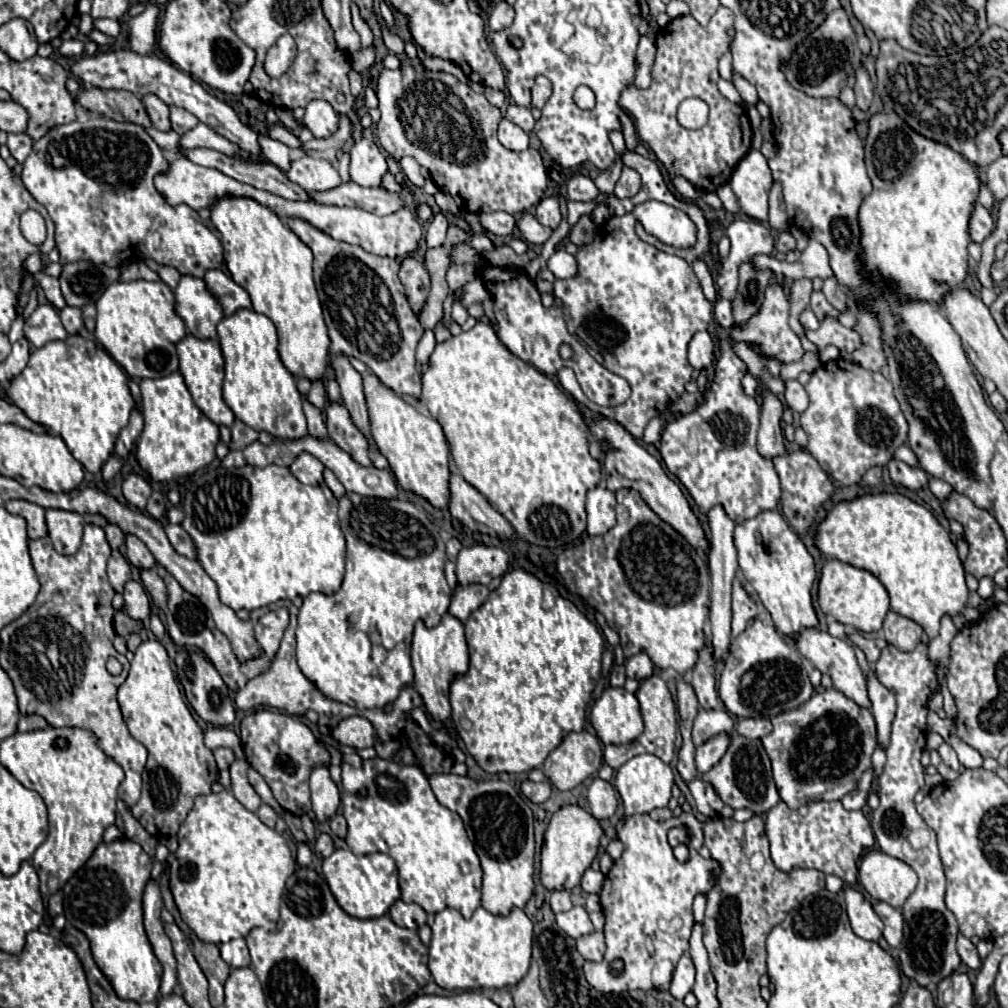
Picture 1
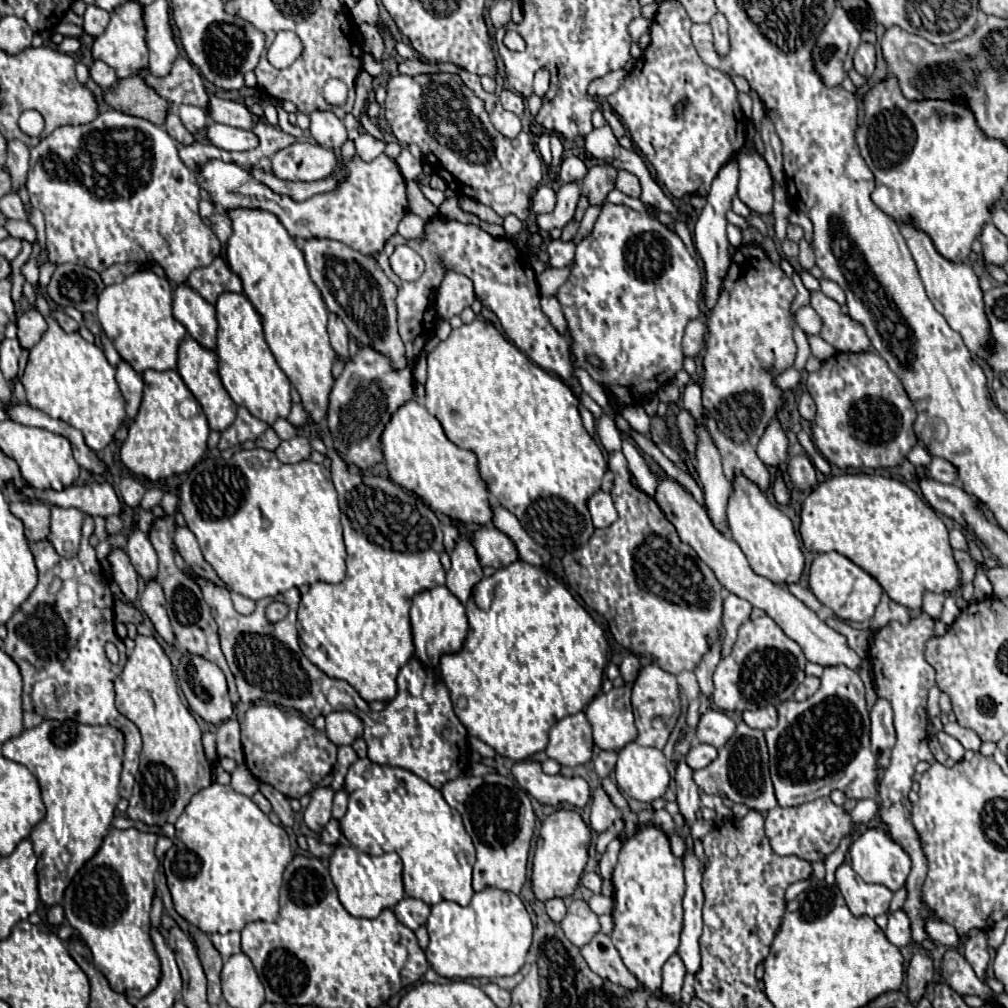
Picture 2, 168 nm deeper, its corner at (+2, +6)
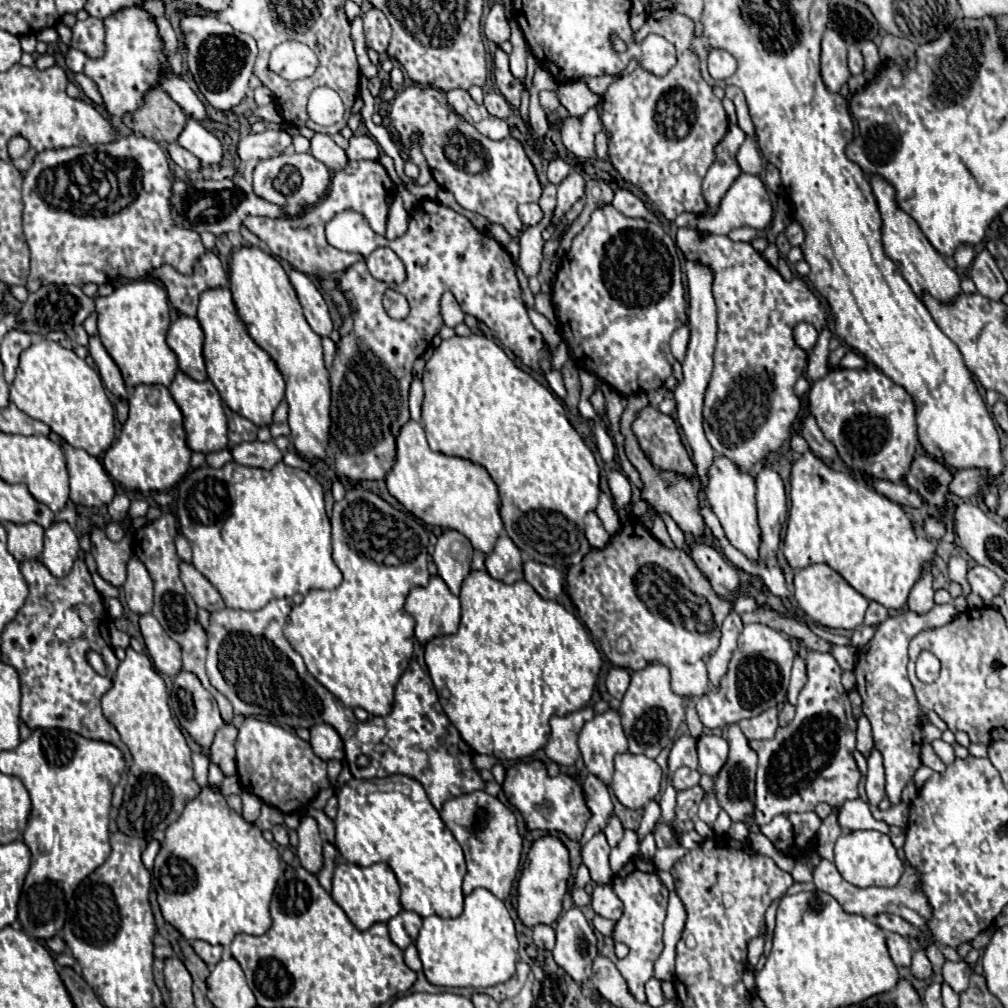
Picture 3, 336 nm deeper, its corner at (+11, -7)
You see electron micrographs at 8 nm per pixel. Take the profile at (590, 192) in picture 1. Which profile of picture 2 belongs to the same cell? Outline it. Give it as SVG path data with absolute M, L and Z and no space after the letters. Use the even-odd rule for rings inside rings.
M565 157L563 159L561 169L559 169L559 179L563 183L581 181L585 175L587 175L587 167L585 167L585 163L581 159L577 159L577 157Z

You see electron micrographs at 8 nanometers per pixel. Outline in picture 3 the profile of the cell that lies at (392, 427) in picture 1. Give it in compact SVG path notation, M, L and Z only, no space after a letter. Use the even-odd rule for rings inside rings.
M410 420L396 438L396 464L386 476L386 486L388 492L416 518L430 526L456 528L476 550L484 554L494 550L496 540L504 530L498 486L490 474L470 460L432 452L426 442L424 428L414 420Z

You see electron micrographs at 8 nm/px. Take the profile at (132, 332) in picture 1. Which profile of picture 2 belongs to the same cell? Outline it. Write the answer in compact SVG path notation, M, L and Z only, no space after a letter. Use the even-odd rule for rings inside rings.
M151 269L129 275L123 283L109 285L99 295L97 319L107 339L115 345L121 359L127 361L137 373L147 369L167 371L177 367L177 349L185 339L187 329L171 315L173 289L167 279L157 277Z

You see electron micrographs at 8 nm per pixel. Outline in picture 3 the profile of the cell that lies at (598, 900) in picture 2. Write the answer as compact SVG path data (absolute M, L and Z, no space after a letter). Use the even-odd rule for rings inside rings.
M596 916L596 918L594 918L594 928L596 928L600 934L604 934L604 936L612 936L612 932L614 932L614 922L612 922L612 920L606 920L606 918L602 918L602 916Z

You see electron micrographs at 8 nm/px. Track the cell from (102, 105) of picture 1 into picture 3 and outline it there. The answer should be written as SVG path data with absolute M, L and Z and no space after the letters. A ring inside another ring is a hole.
M160 88L148 92L148 100L144 100L144 108L136 112L128 112L124 116L124 124L144 138L156 140L158 144L176 142L180 132L188 122L186 112Z

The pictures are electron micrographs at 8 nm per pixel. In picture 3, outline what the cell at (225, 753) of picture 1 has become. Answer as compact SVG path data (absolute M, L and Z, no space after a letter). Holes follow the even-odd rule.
M224 724L218 730L216 740L214 740L212 748L210 748L210 760L216 762L226 776L236 774L236 756L234 756L236 734L238 734L238 730L232 724Z

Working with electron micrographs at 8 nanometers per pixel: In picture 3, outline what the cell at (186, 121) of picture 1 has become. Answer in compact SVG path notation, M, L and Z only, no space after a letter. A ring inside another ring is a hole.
M194 118L188 120L184 132L178 138L178 144L188 152L192 152L196 158L200 158L204 166L220 166L222 162L222 156L224 156L222 142L216 138L216 134L206 130Z

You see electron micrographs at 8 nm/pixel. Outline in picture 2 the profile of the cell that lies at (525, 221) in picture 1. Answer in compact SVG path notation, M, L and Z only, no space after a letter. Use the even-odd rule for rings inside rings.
M579 183L563 185L563 191L557 191L557 207L547 215L537 215L537 227L541 233L551 229L563 229L575 215L575 205L579 201Z

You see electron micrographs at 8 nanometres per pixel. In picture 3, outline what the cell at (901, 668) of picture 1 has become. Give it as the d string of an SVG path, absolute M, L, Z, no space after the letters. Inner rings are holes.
M938 604L926 614L916 614L912 610L902 610L882 622L868 642L866 648L858 652L858 662L854 668L856 690L862 696L862 712L870 720L874 748L880 750L886 768L886 794L892 804L900 802L900 794L906 782L912 780L914 772L920 768L920 746L922 746L922 708L916 700L914 688L906 674L908 664L908 644L924 628L936 628L948 624L958 614L952 604Z

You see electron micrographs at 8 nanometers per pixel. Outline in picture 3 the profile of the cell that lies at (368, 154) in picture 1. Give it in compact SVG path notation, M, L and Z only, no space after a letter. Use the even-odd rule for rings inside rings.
M362 134L362 136L352 136L350 146L346 150L348 160L378 160L378 144L372 136Z

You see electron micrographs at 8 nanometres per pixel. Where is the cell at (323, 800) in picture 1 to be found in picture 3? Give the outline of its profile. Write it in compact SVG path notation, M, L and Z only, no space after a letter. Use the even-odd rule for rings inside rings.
M304 816L300 820L300 826L298 826L298 858L300 858L300 864L312 872L312 874L318 874L322 864L324 864L324 856L322 856L322 838L318 834L318 824L314 818L310 816Z

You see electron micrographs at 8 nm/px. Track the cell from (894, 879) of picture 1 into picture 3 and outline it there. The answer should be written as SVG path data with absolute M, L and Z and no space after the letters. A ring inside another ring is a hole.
M852 830L842 832L836 840L834 848L834 864L844 880L848 880L854 886L866 888L866 886L892 886L898 884L904 864L896 854L896 848L888 834L876 832L876 830Z

